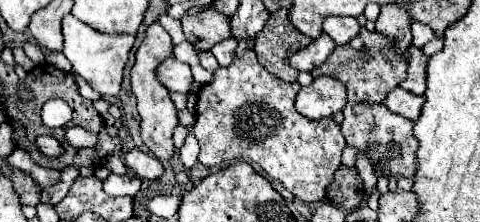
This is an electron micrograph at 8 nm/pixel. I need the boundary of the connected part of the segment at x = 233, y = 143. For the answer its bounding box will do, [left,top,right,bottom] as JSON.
[194,47,346,203]

